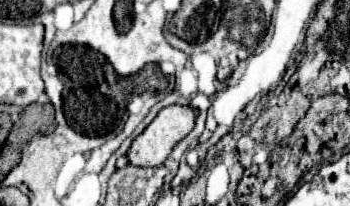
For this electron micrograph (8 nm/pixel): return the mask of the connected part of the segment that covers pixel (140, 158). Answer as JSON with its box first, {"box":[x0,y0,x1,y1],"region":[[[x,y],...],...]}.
{"box":[128,105,194,167],"region":[[[188,105],[164,107],[154,121],[132,141],[128,161],[136,167],[158,167],[172,147],[194,129],[194,111]]]}

